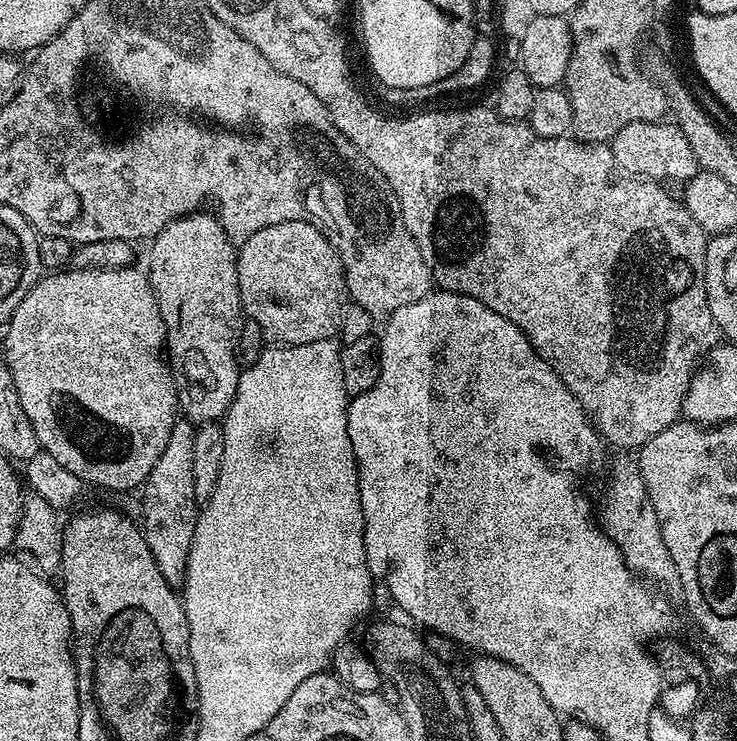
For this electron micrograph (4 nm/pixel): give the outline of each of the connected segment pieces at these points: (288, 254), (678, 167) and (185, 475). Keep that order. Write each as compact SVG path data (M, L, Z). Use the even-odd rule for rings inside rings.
M283 220L278 226L266 226L258 234L239 245L236 254L240 307L245 317L261 328L265 341L276 346L322 342L333 339L342 326L344 308L350 303L344 281L344 267L340 255L312 224L305 220Z
M630 122L630 126L622 126L618 134L610 141L612 156L616 159L619 171L645 182L668 182L664 180L680 180L687 182L696 175L698 169L694 150L690 150L690 142L686 142L686 134L672 122Z
M183 418L177 419L166 442L166 449L162 450L161 457L142 485L142 531L158 570L166 582L175 588L181 587L184 582L200 509L194 494L195 437L195 425Z

